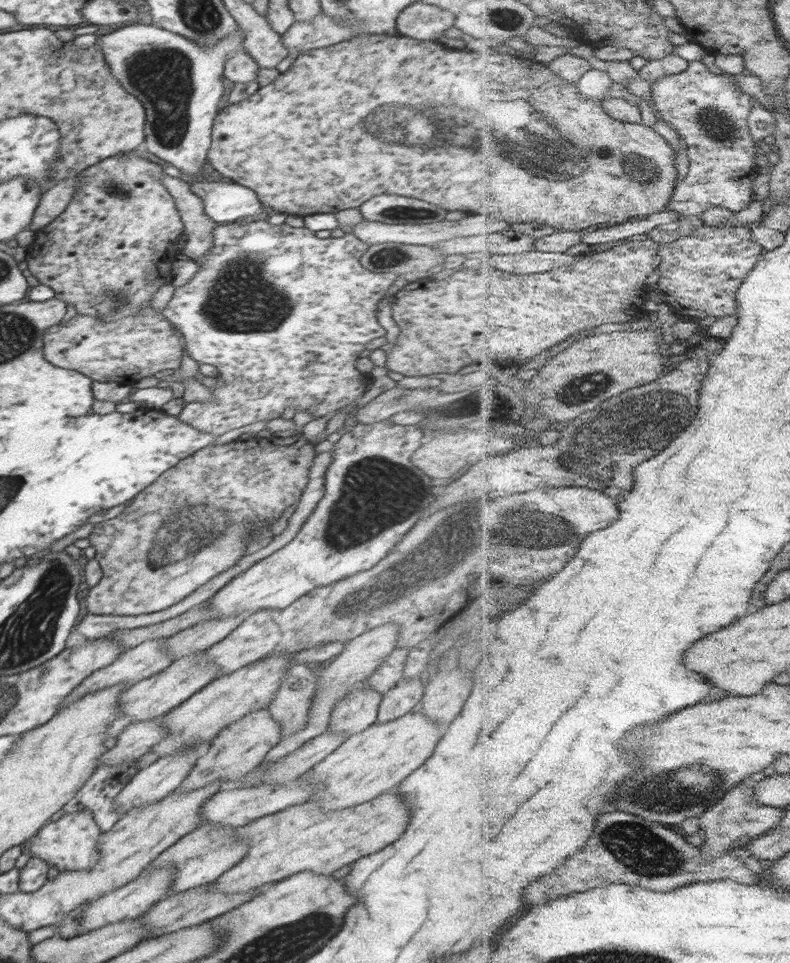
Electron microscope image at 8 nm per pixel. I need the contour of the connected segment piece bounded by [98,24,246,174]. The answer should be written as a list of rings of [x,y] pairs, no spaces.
[[[131,24],[98,40],[109,71],[128,95],[134,96],[144,105],[146,150],[169,162],[171,166],[180,168],[184,174],[198,174],[207,162],[214,119],[222,96],[226,94],[224,70],[227,56],[243,44],[244,33],[246,31],[238,24],[234,33],[228,34],[216,45],[200,46],[199,42],[188,41],[179,33],[169,32],[154,24]]]

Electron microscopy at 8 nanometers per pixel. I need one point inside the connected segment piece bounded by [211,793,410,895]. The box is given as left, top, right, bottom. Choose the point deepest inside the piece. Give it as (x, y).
(301, 837)

